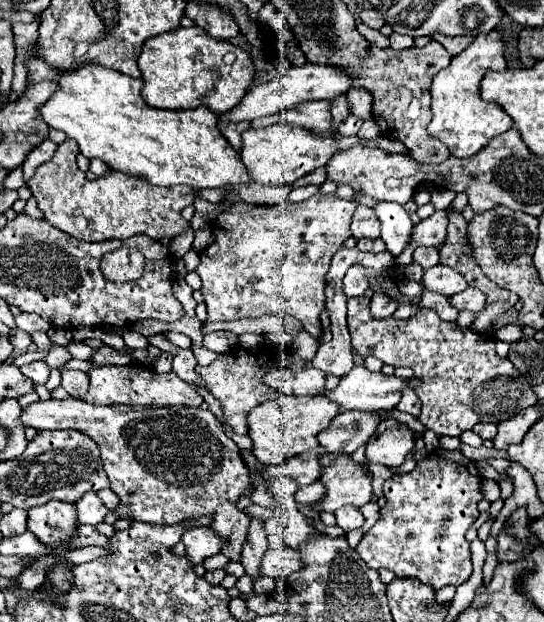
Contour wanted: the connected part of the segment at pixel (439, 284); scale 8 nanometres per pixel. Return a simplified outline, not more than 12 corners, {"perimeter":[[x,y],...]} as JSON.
{"perimeter":[[441,263],[423,273],[425,289],[445,297],[467,289],[457,271]]}

